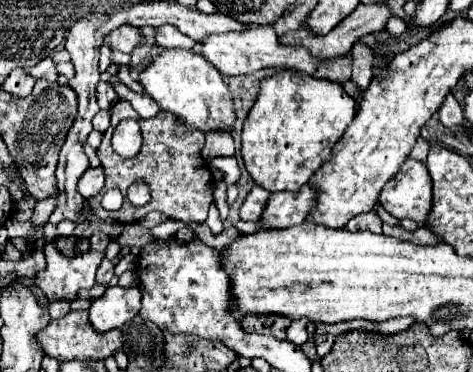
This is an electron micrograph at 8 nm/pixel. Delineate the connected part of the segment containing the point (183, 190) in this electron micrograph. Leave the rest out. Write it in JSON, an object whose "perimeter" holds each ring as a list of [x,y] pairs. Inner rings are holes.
{"perimeter":[[[119,99],[115,103],[115,107],[111,109],[111,125],[103,135],[105,137],[97,149],[97,157],[101,159],[101,167],[105,171],[103,191],[117,187],[123,193],[125,201],[123,201],[123,207],[119,211],[105,211],[101,207],[101,195],[103,193],[91,197],[89,203],[91,203],[91,207],[95,207],[97,217],[101,217],[101,219],[109,217],[117,223],[137,223],[149,211],[161,211],[167,217],[183,221],[183,223],[191,223],[191,221],[193,223],[205,223],[207,211],[213,203],[213,189],[211,189],[213,177],[211,177],[207,163],[201,157],[201,149],[205,145],[203,133],[187,133],[187,129],[179,129],[179,125],[175,125],[175,115],[167,113],[167,111],[159,111],[153,119],[139,119],[139,115],[131,107],[131,103],[125,99]],[[123,117],[139,121],[141,133],[143,133],[143,147],[141,147],[139,155],[133,159],[119,157],[111,147],[111,133],[117,127],[117,123],[123,121]],[[135,181],[145,181],[147,187],[151,189],[151,201],[143,207],[135,207],[127,199],[127,189]]]}

